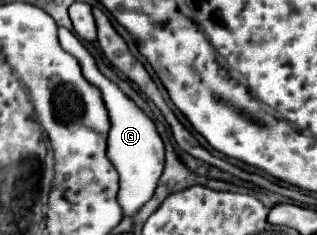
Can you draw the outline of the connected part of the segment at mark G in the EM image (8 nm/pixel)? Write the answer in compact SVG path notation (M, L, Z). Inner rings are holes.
M66 27L58 29L58 37L60 37L60 45L64 51L68 51L70 55L74 55L82 67L82 75L100 89L108 115L110 115L110 133L108 133L108 157L114 163L118 175L120 175L120 191L118 191L118 203L122 207L124 217L134 217L140 207L144 203L150 201L150 197L154 195L154 189L158 185L158 179L162 175L164 169L164 143L156 131L156 125L146 117L146 113L134 103L130 101L120 89L118 85L114 85L110 79L106 79L98 67L94 57L86 51L86 47L78 41L78 37L68 31Z

